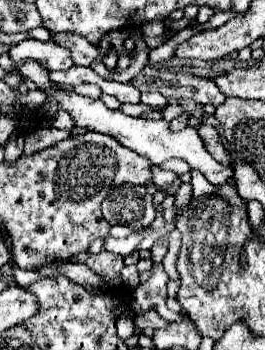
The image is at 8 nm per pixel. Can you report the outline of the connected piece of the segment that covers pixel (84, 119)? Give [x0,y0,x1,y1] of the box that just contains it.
[16,59,232,185]

